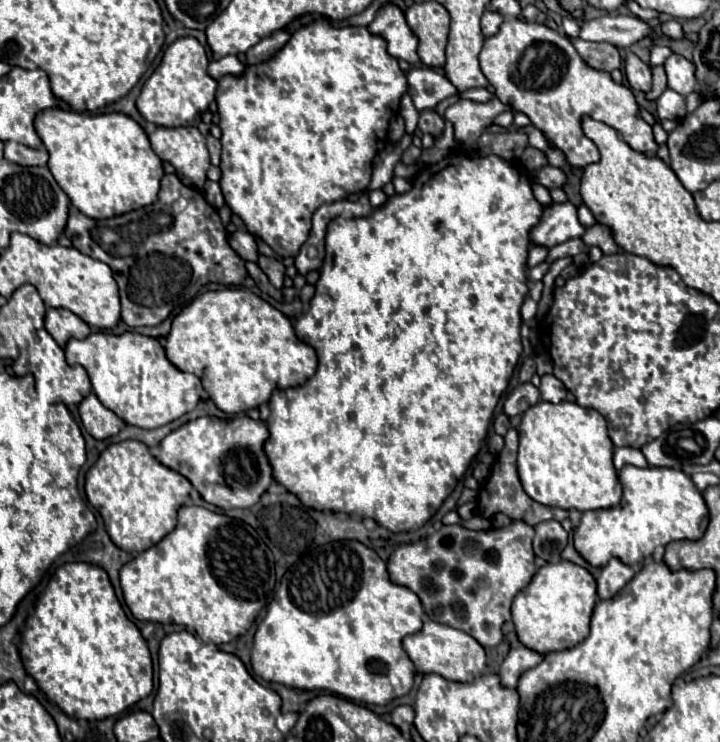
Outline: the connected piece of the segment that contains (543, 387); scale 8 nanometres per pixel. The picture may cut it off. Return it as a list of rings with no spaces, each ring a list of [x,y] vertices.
[[[551,374],[541,376],[539,392],[541,392],[541,398],[543,398],[545,402],[553,402],[553,404],[565,400],[565,394],[567,394],[563,382],[559,382],[559,380],[557,380],[555,376],[551,376]]]

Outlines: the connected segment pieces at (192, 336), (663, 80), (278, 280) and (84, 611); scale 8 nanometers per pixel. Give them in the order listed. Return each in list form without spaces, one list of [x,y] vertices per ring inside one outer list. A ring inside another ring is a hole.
[[[237,288],[205,292],[197,296],[189,306],[185,306],[173,318],[171,332],[165,342],[165,354],[181,372],[193,372],[199,376],[209,398],[225,414],[241,414],[257,408],[271,398],[271,392],[275,388],[285,390],[291,386],[301,386],[317,370],[315,350],[311,346],[305,346],[295,336],[291,322],[257,294]]]
[[[657,66],[657,68],[653,68],[653,86],[649,92],[645,92],[645,98],[657,100],[665,90],[667,90],[667,76],[665,76],[663,66]]]
[[[259,256],[259,268],[269,276],[269,280],[271,280],[271,284],[275,286],[275,288],[281,288],[283,286],[283,278],[285,278],[285,266],[279,262],[279,260],[275,260],[275,258],[267,258],[267,256]]]
[[[63,564],[35,604],[25,632],[20,646],[25,672],[71,718],[103,720],[121,714],[153,690],[147,642],[125,616],[107,572],[99,566]]]

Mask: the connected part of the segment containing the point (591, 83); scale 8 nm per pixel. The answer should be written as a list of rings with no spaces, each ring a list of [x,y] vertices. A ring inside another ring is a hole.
[[[505,18],[499,32],[485,40],[479,66],[495,88],[495,96],[499,92],[503,104],[509,104],[515,112],[527,114],[533,126],[553,140],[573,166],[583,168],[599,160],[597,146],[581,130],[583,114],[615,128],[633,150],[645,152],[647,156],[655,156],[657,152],[653,130],[637,116],[637,102],[631,90],[615,84],[609,72],[589,68],[565,36],[543,24]]]

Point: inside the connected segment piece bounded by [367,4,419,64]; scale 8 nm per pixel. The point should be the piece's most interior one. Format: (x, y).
(390, 24)

